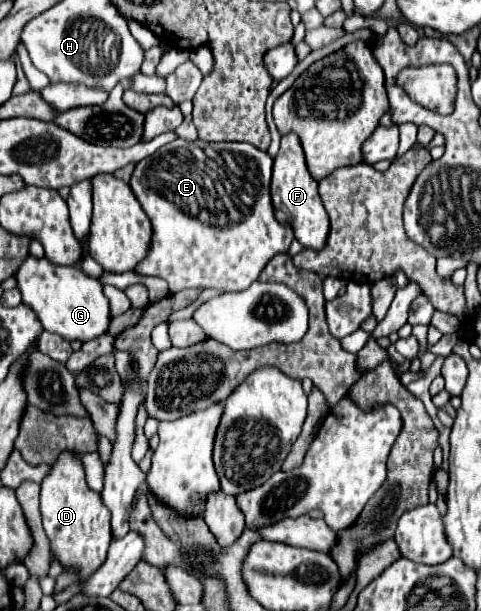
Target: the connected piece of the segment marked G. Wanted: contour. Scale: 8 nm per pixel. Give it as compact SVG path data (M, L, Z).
M28 256L16 270L16 280L22 292L22 302L36 312L44 330L60 334L70 342L88 342L108 332L112 316L108 298L102 292L102 284L94 278L88 278L80 268L60 266L48 262L48 258Z

